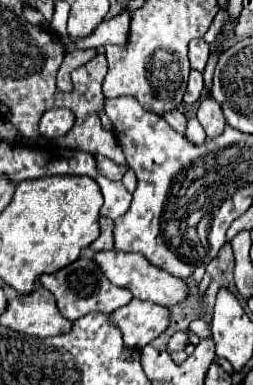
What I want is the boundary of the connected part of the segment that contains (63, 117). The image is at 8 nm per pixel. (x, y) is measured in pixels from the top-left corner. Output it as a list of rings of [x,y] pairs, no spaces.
[[[55,108],[47,110],[39,122],[39,134],[47,140],[55,140],[65,136],[71,130],[71,124],[75,122],[75,116],[67,108]]]

